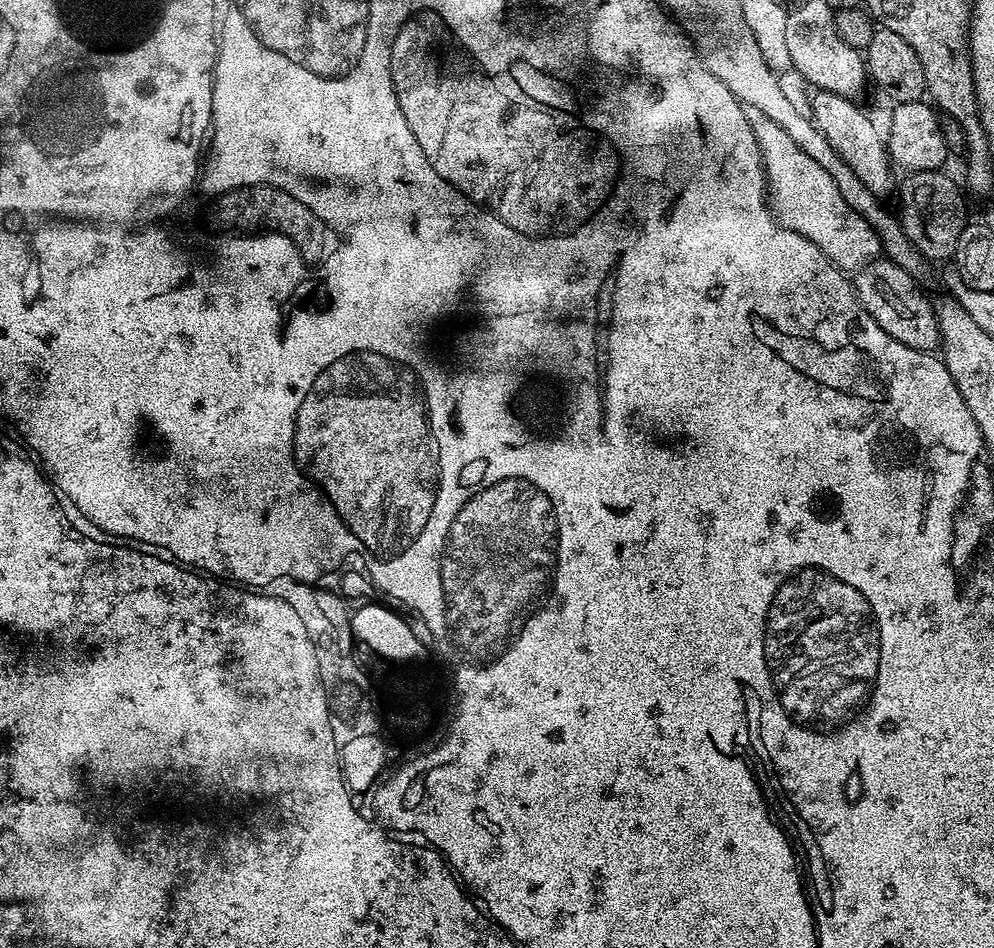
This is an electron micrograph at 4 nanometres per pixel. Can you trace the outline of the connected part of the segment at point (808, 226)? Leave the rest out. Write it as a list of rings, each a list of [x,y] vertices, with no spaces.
[[[745,104],[744,113],[762,154],[764,176],[768,179],[768,207],[780,227],[794,230],[802,234],[802,238],[810,238],[810,242],[814,242],[814,246],[818,246],[818,250],[822,250],[822,254],[826,254],[826,258],[845,274],[855,273],[877,259],[882,252],[878,234],[874,234],[866,218],[846,206],[846,198],[842,198],[842,190],[838,190],[834,178],[830,178],[806,150],[800,149],[778,122],[766,118],[762,110]]]

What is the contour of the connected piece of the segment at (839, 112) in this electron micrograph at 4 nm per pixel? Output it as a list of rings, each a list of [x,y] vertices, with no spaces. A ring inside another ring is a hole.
[[[816,90],[813,93],[810,115],[818,130],[824,132],[826,142],[830,142],[838,158],[842,158],[842,162],[846,162],[846,166],[850,166],[850,170],[858,174],[866,190],[870,190],[877,198],[884,198],[884,195],[894,188],[894,165],[888,155],[888,145],[881,129],[880,132],[876,129],[875,122],[856,105],[855,99],[839,96],[827,90]]]

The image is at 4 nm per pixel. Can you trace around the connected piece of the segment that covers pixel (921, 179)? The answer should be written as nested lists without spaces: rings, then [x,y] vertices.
[[[937,170],[935,172],[909,172],[903,177],[905,180],[902,181],[901,184],[899,181],[898,184],[898,192],[900,188],[900,212],[898,211],[898,219],[900,221],[900,224],[906,230],[906,234],[910,238],[910,242],[914,242],[914,246],[918,249],[918,251],[921,252],[921,254],[923,254],[927,260],[933,262],[939,262],[939,260],[944,260],[947,258],[947,256],[948,259],[955,257],[956,247],[958,246],[958,238],[962,234],[962,230],[970,222],[970,216],[968,216],[968,204],[966,201],[964,201],[965,193],[962,191],[961,185],[959,183],[957,183],[958,185],[956,185],[955,182],[952,181],[946,173],[947,171],[944,170]]]

